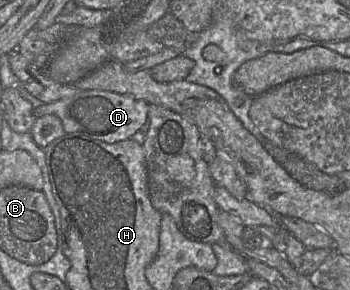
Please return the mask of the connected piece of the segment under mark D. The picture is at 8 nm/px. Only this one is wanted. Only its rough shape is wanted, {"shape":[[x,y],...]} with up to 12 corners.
{"shape":[[80,90],[41,103],[36,118],[59,117],[67,134],[113,144],[148,118],[144,100]]}

